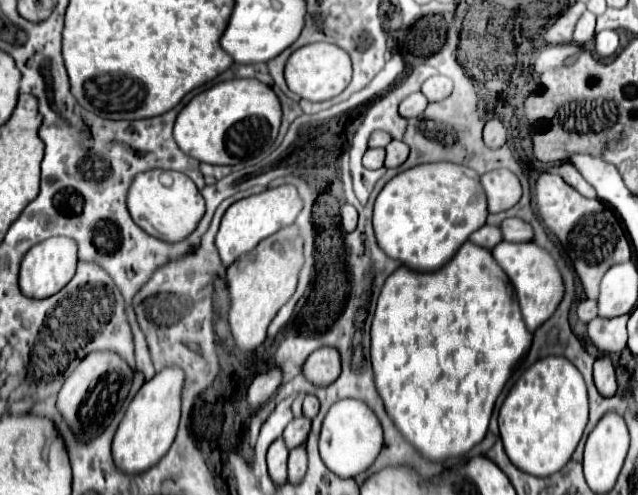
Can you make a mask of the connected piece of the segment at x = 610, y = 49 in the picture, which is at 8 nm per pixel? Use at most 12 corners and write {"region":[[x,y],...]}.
{"region":[[615,30],[595,36],[595,52],[601,58],[613,56],[619,46]]}

